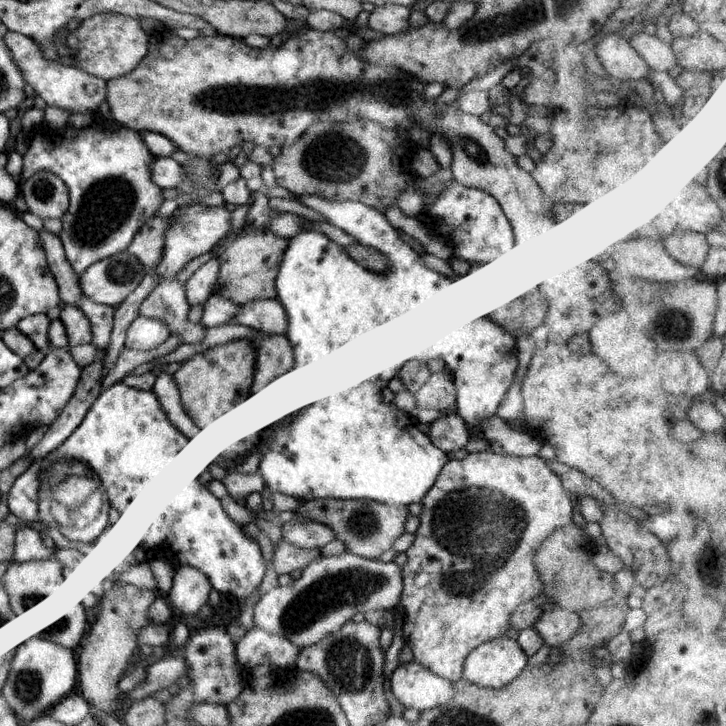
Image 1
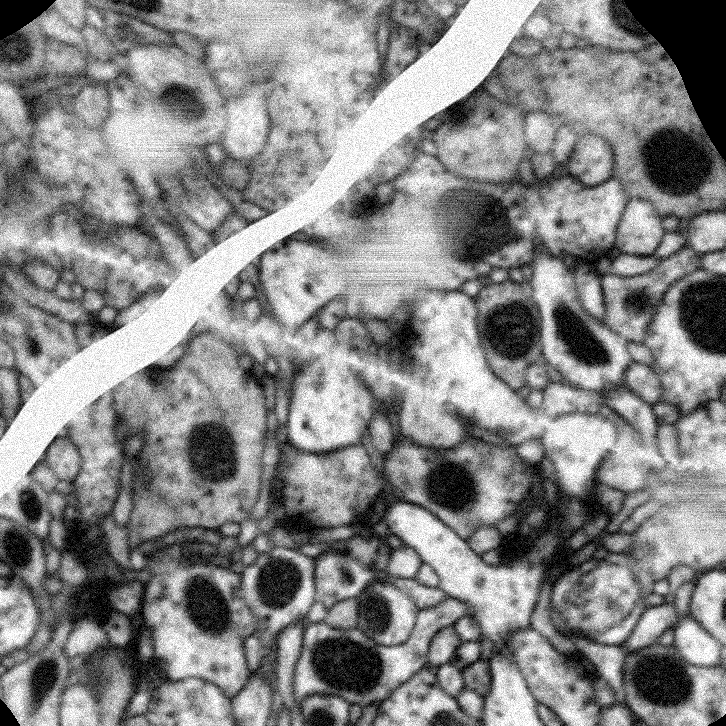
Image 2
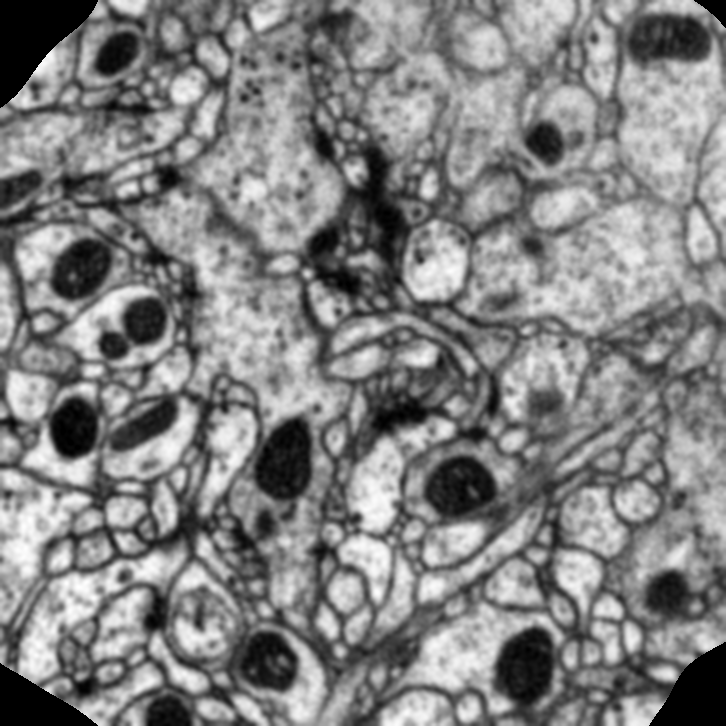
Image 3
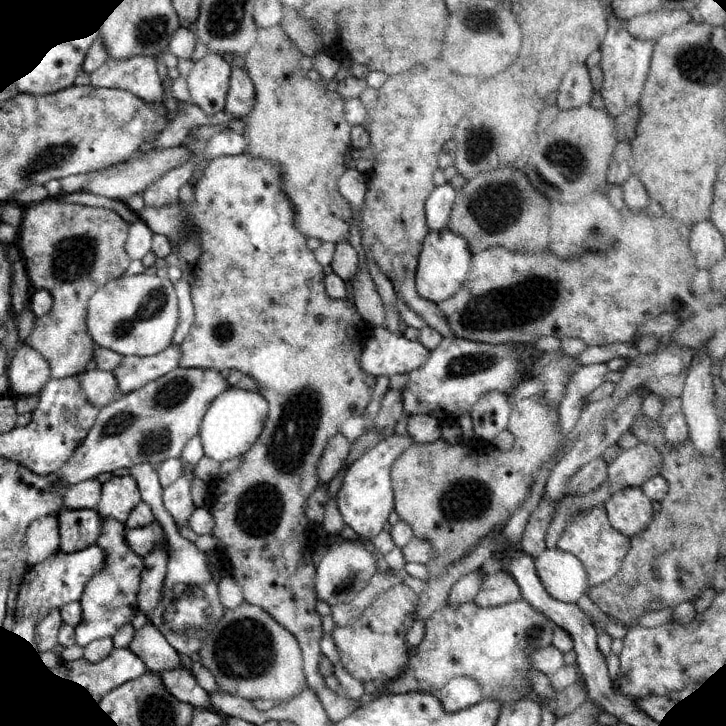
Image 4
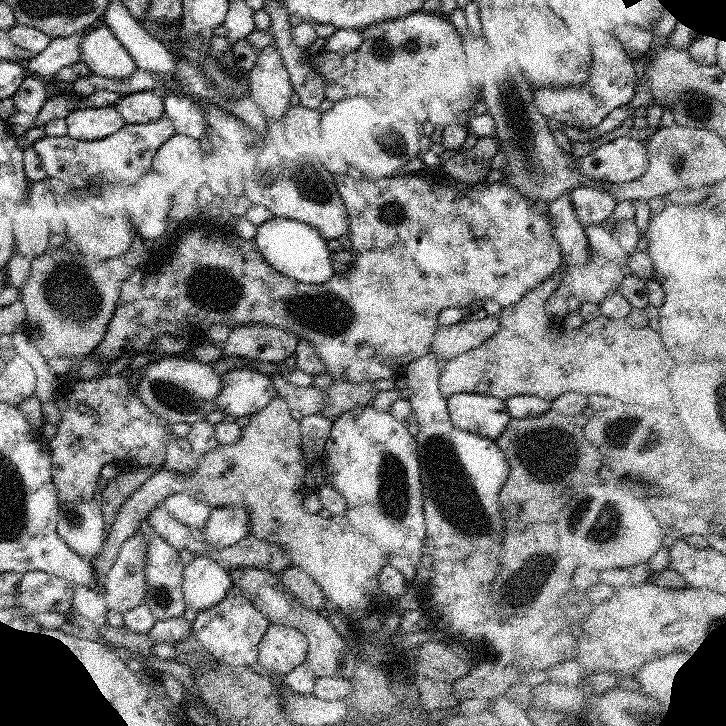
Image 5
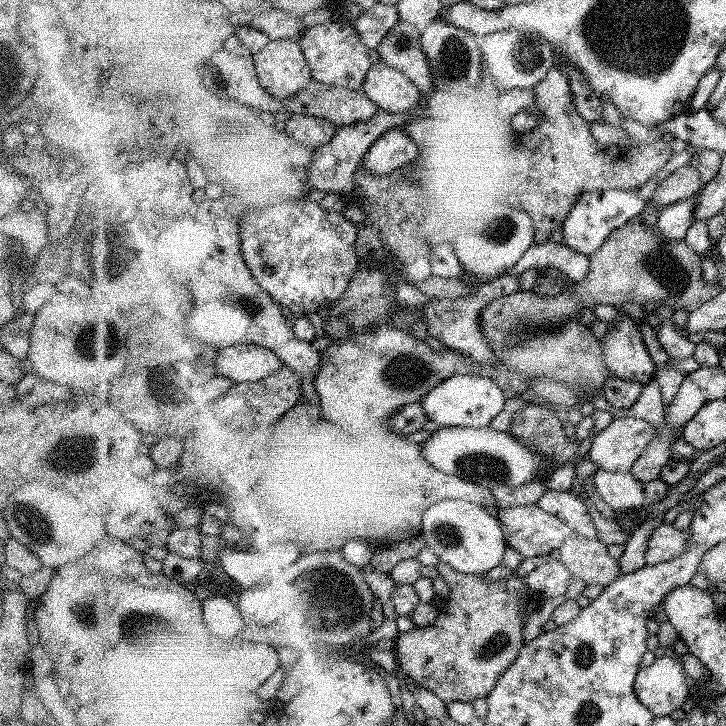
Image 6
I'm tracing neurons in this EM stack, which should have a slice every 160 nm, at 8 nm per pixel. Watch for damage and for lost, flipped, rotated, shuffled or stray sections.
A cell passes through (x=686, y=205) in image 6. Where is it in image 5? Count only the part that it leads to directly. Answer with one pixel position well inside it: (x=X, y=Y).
(x=7, y=318)

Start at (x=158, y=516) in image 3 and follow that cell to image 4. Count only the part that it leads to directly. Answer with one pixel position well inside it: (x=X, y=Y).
(x=154, y=562)

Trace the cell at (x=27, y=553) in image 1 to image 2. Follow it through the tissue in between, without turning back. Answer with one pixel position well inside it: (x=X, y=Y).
(x=658, y=621)

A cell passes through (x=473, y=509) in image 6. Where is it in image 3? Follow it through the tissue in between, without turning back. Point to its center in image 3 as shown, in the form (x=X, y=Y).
(x=131, y=326)

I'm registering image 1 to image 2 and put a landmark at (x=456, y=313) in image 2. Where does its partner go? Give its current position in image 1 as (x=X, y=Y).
(x=402, y=481)

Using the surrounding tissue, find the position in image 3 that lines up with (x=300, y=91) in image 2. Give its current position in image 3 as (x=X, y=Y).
(x=597, y=238)

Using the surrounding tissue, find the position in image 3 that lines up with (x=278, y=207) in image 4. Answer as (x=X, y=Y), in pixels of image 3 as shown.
(x=270, y=212)

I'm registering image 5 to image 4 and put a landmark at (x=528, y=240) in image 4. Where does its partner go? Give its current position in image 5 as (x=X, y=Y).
(x=525, y=497)

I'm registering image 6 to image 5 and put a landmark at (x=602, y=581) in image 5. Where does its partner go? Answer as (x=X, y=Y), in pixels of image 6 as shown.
(x=55, y=302)

